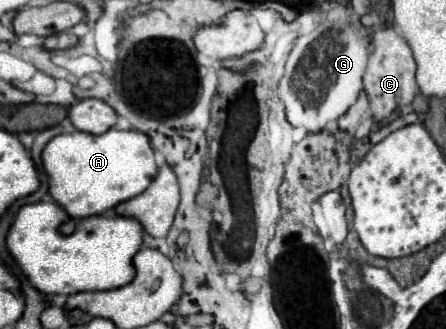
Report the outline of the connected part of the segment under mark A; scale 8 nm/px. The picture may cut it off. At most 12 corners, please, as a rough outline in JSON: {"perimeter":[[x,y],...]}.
{"perimeter":[[137,129],[61,133],[43,149],[73,223],[133,199],[157,175]]}

